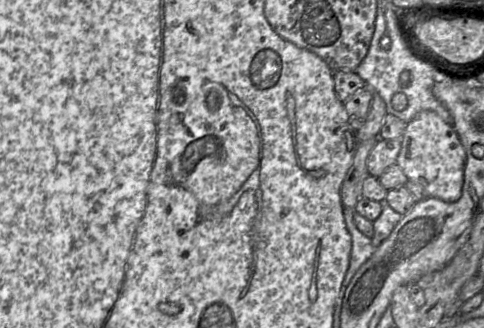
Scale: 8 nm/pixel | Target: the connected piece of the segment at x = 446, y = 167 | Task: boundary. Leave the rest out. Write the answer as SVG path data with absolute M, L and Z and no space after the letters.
M421 111L407 123L401 143L396 164L408 180L420 184L428 197L438 198L445 202L459 200L464 183L466 153L452 125L446 123L433 111Z

